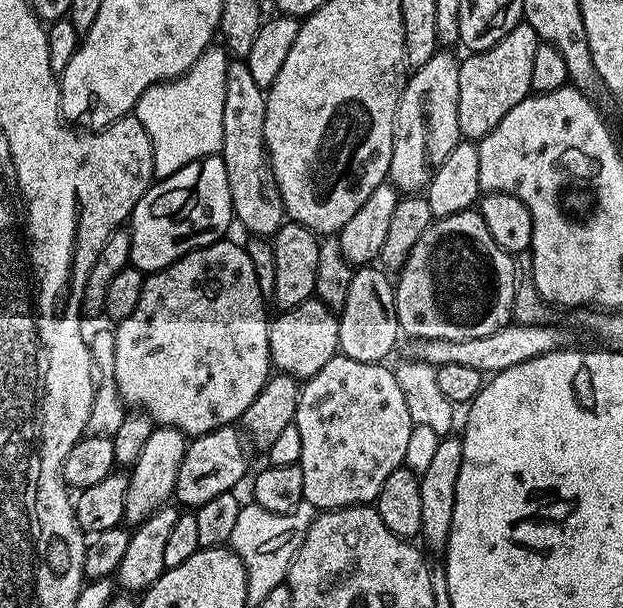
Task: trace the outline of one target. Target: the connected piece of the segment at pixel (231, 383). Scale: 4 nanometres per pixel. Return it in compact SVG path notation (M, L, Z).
M231 239L215 240L210 246L194 250L182 258L178 258L162 272L151 273L142 286L142 298L138 306L134 306L134 314L130 318L119 321L115 325L116 346L114 350L114 372L118 382L118 390L125 405L141 412L147 412L157 425L174 427L188 438L206 434L215 428L227 428L241 419L243 412L256 398L270 377L270 361L268 358L268 326L270 315L264 309L266 297L260 293L258 278L254 274L254 262L250 258L247 247L231 244Z

